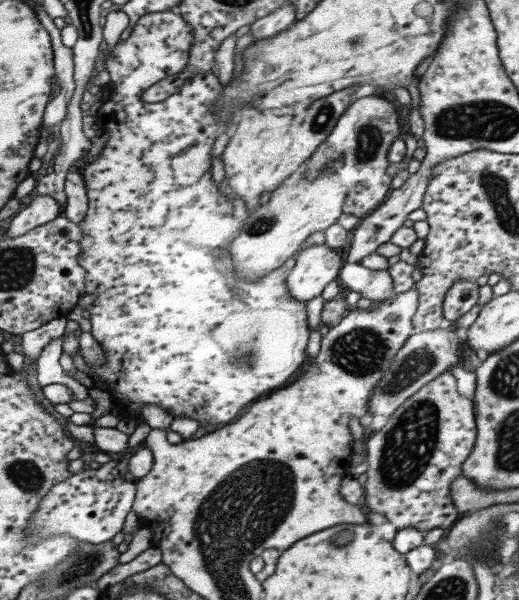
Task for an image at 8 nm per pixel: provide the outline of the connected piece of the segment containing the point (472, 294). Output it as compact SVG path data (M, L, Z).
M472 280L454 282L443 295L441 312L444 323L455 321L478 302L479 286Z

